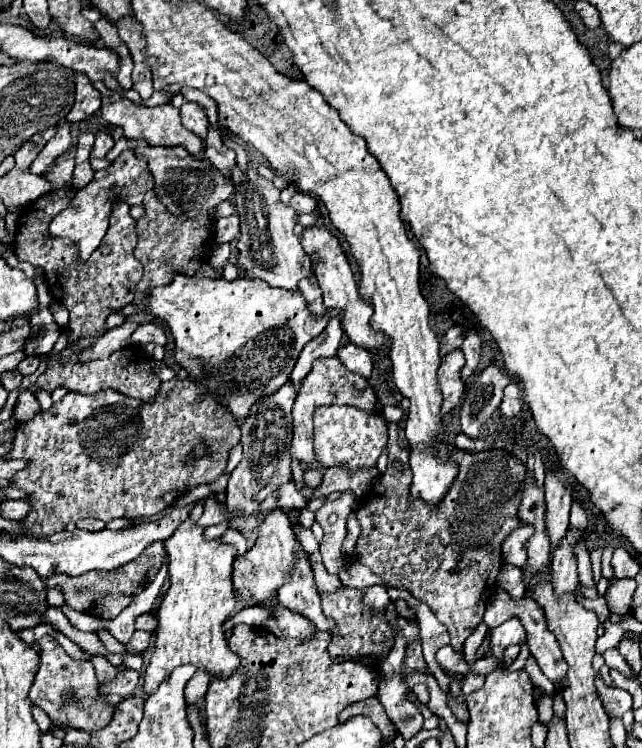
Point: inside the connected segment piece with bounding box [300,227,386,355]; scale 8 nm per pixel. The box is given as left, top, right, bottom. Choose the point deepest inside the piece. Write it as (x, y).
(335, 276)

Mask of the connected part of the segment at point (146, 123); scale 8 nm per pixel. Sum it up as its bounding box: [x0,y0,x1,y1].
[101,93,204,157]

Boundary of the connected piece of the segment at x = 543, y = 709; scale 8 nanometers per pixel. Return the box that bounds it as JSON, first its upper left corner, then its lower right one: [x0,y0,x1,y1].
[536,691,552,727]

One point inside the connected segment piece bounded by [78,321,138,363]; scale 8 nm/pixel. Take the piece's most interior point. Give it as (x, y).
(116, 338)

